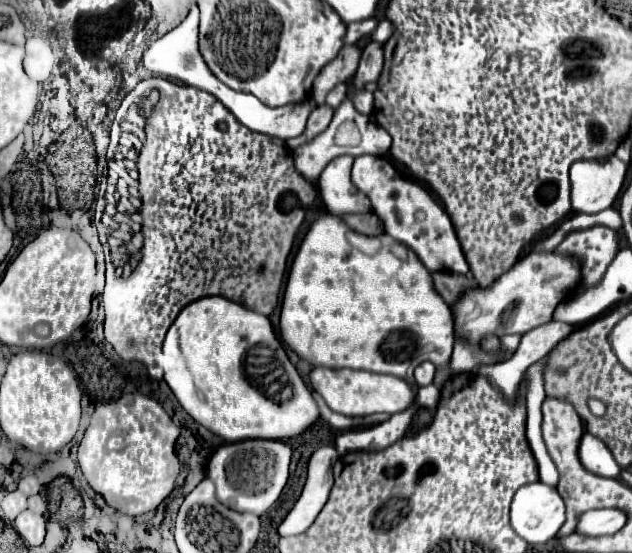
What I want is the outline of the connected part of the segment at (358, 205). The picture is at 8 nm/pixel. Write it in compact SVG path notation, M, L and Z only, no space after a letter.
M342 155L330 161L320 175L320 189L322 189L324 201L334 215L368 213L372 209L368 203L368 197L362 191L358 191L350 179L352 163L354 163L354 157Z

